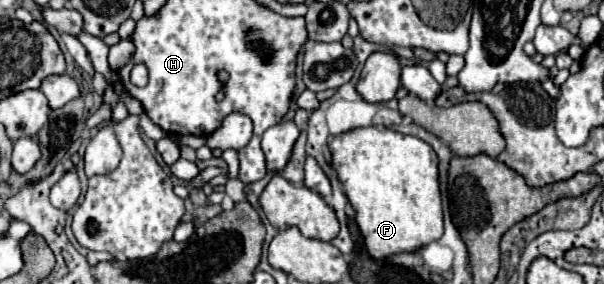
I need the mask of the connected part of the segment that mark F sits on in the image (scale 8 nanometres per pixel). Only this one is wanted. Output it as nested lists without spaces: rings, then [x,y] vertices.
[[[356,127],[332,137],[330,149],[330,163],[356,211],[356,223],[374,259],[416,251],[442,237],[438,157],[426,141],[386,127]]]

